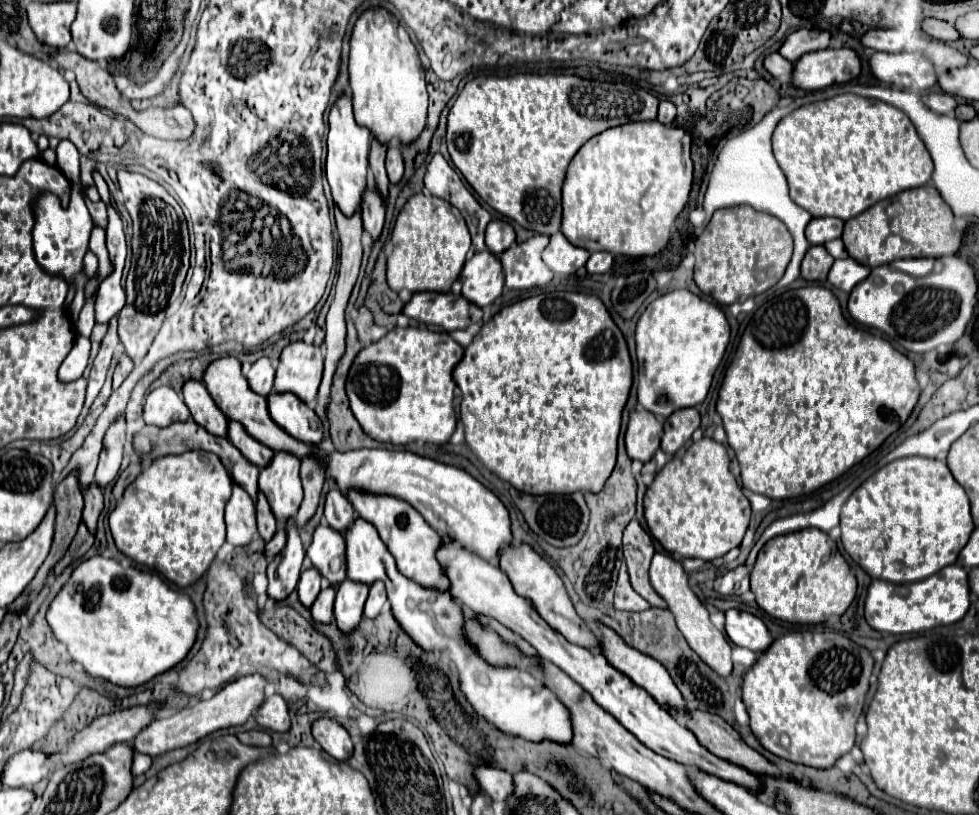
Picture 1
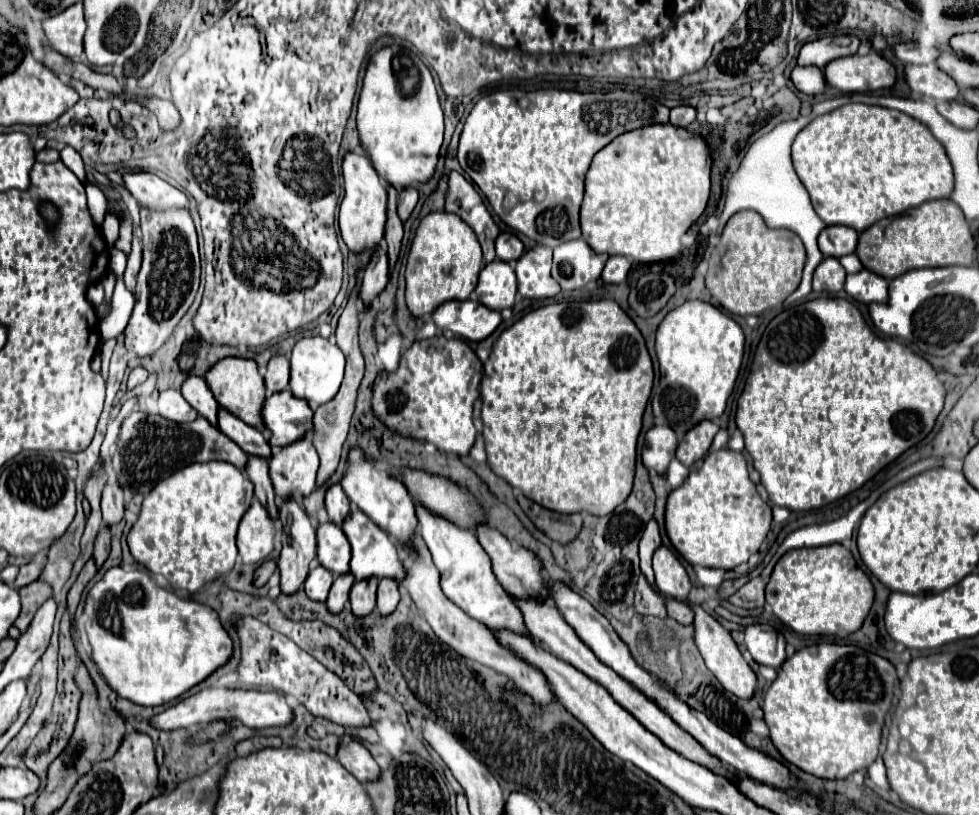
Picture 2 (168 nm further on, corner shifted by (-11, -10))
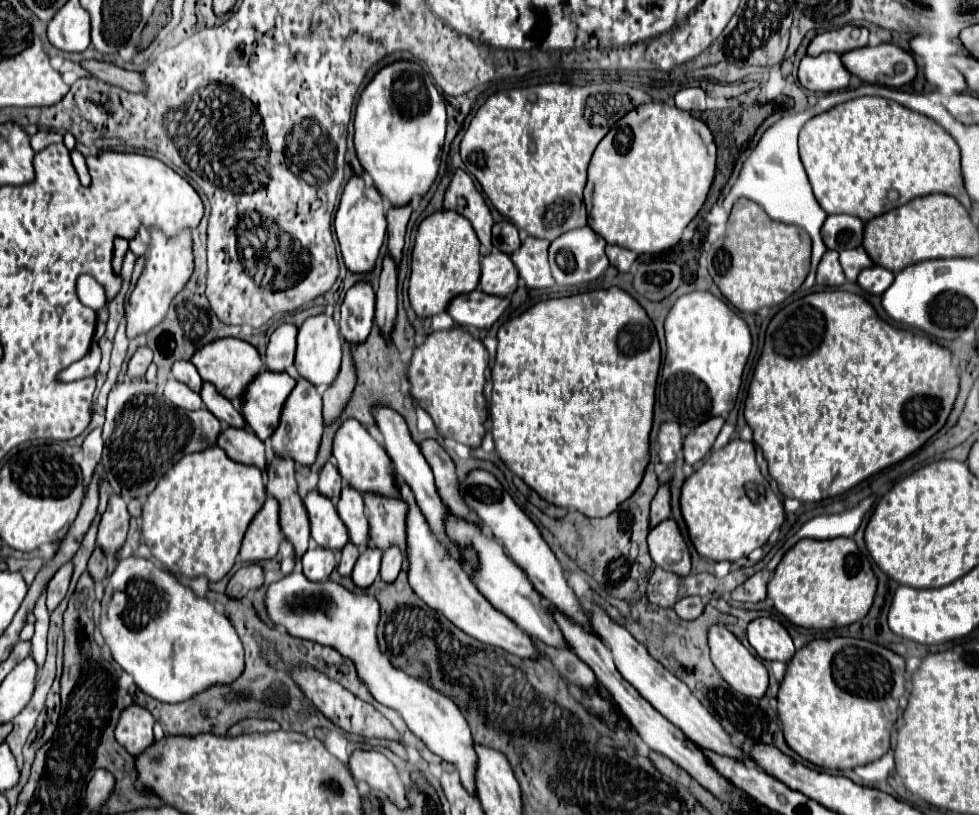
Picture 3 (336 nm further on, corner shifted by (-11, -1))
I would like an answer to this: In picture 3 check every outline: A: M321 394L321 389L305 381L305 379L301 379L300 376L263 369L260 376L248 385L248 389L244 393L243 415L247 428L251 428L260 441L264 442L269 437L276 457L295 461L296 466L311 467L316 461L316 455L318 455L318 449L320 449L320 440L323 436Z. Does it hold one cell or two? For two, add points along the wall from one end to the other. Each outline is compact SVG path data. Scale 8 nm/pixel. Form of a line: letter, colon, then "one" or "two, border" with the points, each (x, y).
A: two, border (296, 376), (295, 385), (284, 401), (279, 422), (271, 437)

